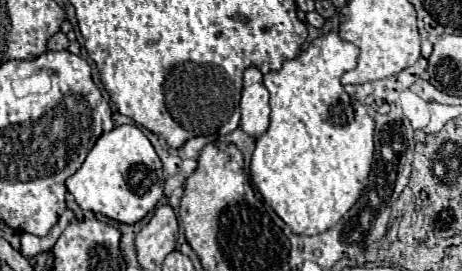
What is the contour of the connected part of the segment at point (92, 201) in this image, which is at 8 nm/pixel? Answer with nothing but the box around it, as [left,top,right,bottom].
[66,124,162,224]

